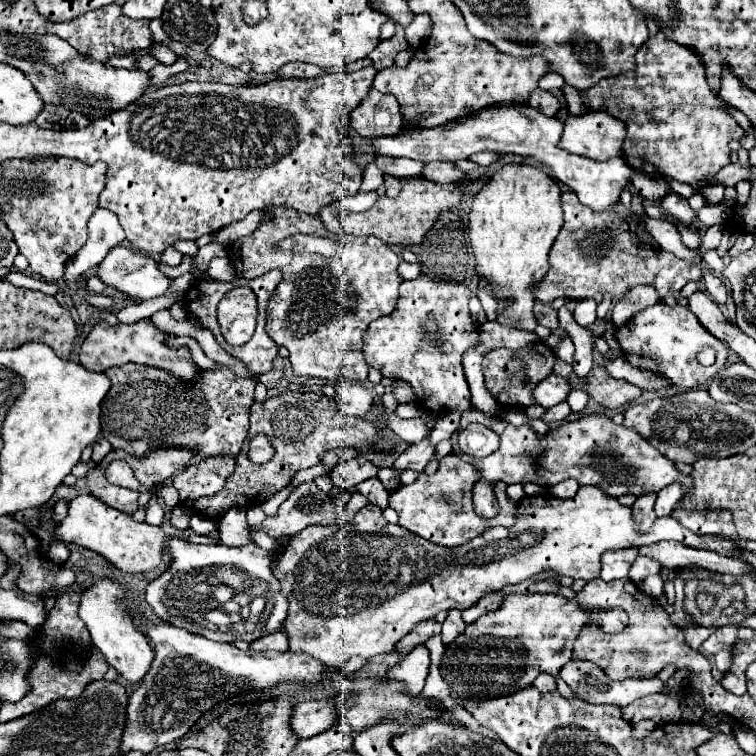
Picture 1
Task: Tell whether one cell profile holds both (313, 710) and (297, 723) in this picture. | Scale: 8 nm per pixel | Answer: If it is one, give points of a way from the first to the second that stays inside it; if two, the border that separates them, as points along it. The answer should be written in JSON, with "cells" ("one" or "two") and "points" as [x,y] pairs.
{"cells":"one","points":[[300,710]]}

